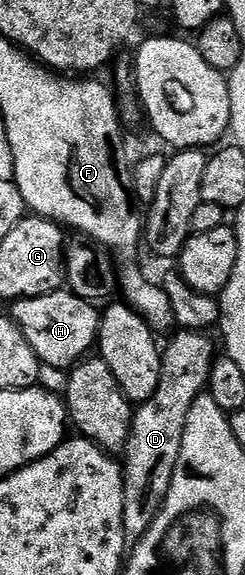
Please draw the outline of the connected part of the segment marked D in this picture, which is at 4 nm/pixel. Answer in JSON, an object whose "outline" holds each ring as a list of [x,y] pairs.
{"outline":[[[175,331],[161,349],[162,369],[156,394],[134,408],[134,421],[124,449],[126,460],[122,464],[124,530],[127,537],[137,538],[150,529],[168,494],[168,486],[172,486],[188,410],[192,410],[194,399],[207,391],[210,371],[216,359],[214,344],[208,336],[205,331]]]}

